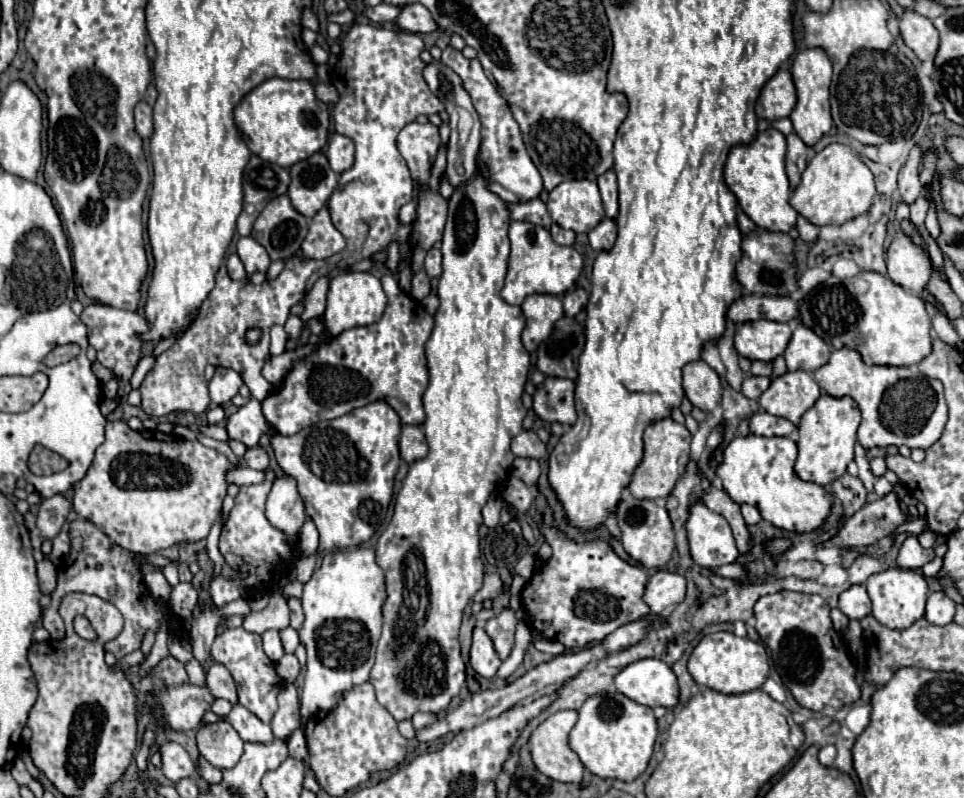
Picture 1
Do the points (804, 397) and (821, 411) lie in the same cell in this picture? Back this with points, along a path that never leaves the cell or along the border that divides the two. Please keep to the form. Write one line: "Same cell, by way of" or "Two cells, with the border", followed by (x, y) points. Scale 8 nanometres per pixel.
Two cells, with the border (797, 426), (805, 411), (813, 407), (817, 399), (822, 395)

